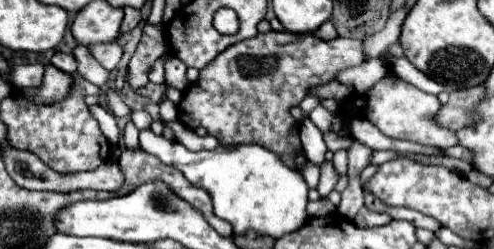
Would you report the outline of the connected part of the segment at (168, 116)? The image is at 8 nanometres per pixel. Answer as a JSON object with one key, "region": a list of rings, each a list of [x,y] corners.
{"region":[[[164,99],[160,103],[160,117],[164,117],[166,121],[172,121],[178,117],[178,107],[170,101],[170,99]]]}

